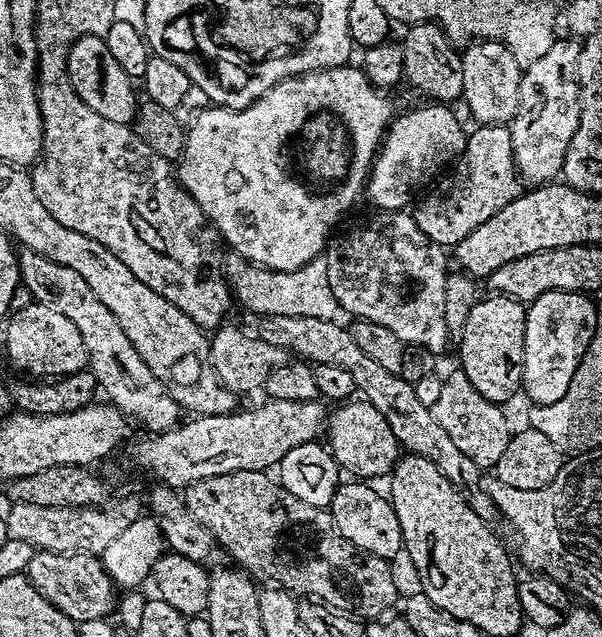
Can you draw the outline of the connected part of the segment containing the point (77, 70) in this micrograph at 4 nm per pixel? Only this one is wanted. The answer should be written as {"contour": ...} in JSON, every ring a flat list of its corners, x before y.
{"contour":[[85,35,70,44,66,58,66,72,72,81,72,89,95,113,100,113,108,121,127,125,133,124,138,113,140,95,134,92,135,80,120,67,120,64,108,49,105,38,101,35]]}

